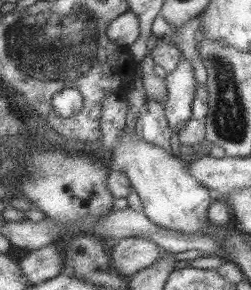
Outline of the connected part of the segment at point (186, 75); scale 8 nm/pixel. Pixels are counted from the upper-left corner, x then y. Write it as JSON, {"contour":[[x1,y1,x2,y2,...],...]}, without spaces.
{"contour":[[183,55,176,68,163,78,166,87,166,102,163,104,165,119,171,132,180,132,191,118,194,83,196,82,191,64]]}

